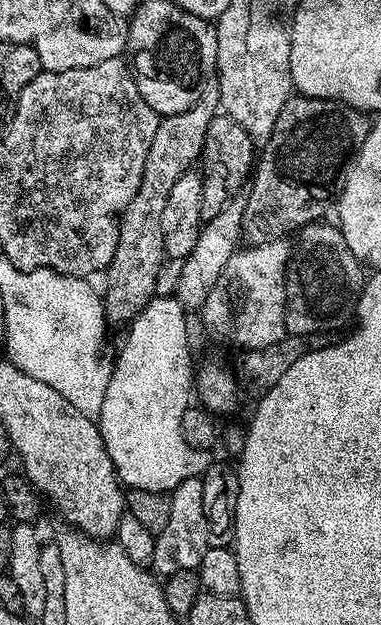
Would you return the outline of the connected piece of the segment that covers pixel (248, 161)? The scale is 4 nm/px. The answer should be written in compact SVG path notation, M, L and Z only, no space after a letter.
M217 115L209 123L209 131L203 140L203 151L201 154L201 176L203 178L203 194L201 195L201 215L204 222L213 219L227 205L228 201L236 196L239 188L242 190L248 184L253 173L253 166L257 161L257 145L241 127L241 123L233 123L233 119L226 115Z

